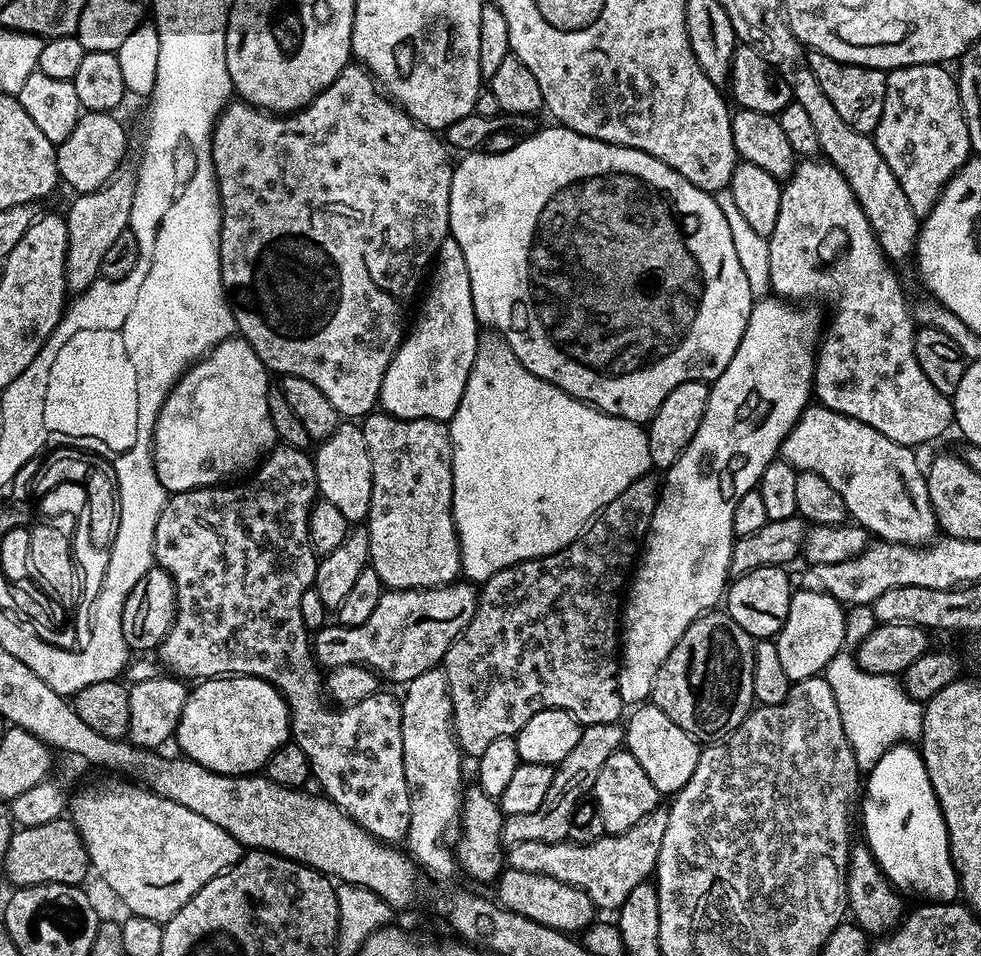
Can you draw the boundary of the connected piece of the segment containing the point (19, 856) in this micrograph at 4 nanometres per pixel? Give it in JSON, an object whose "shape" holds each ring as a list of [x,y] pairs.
{"shape":[[[71,819],[51,820],[42,826],[29,828],[17,827],[10,838],[10,846],[6,846],[6,862],[2,865],[2,872],[16,888],[29,888],[35,884],[80,886],[90,876],[88,851]]]}

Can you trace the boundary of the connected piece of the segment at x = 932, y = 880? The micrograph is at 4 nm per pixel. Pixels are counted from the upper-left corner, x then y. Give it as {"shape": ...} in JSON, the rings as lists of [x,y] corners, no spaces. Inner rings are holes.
{"shape":[[[905,742],[886,750],[886,754],[882,754],[882,758],[878,758],[876,765],[867,773],[866,783],[862,788],[862,804],[863,800],[863,843],[868,845],[872,857],[878,862],[893,888],[904,894],[909,892],[912,896],[921,896],[919,899],[924,902],[953,903],[960,896],[960,879],[950,854],[944,815],[934,794],[934,786],[930,786],[930,778],[926,774],[924,757],[920,755],[919,747]]]}

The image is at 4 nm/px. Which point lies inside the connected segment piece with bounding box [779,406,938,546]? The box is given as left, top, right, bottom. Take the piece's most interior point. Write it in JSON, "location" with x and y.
{"location":[886,492]}

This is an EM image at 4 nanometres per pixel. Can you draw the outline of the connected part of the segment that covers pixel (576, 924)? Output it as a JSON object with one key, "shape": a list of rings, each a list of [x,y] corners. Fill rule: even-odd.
{"shape":[[[505,867],[495,881],[494,887],[496,887],[495,899],[502,907],[559,932],[583,933],[584,929],[589,928],[597,919],[596,904],[581,888],[570,886],[566,882],[558,882],[558,878],[550,878],[546,874],[530,874],[526,870]]]}

